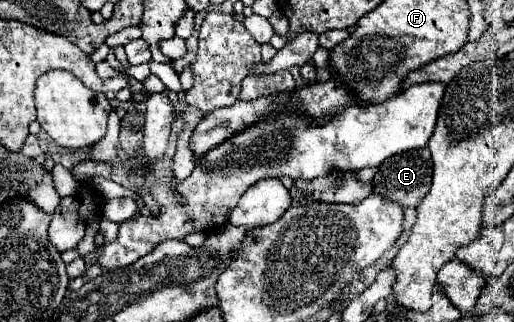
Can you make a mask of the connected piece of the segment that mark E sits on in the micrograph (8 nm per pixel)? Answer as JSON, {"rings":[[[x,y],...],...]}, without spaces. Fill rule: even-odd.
{"rings":[[[428,147],[404,151],[386,159],[374,175],[374,193],[398,201],[402,207],[416,207],[430,191],[432,157]]]}

